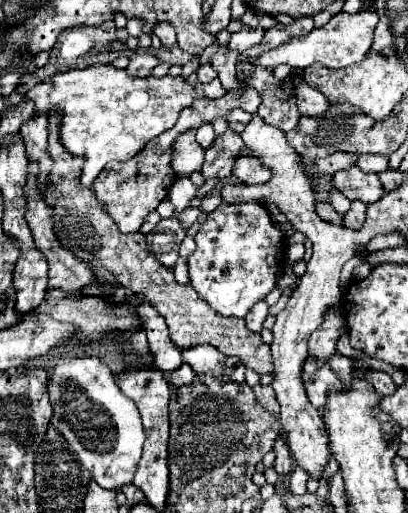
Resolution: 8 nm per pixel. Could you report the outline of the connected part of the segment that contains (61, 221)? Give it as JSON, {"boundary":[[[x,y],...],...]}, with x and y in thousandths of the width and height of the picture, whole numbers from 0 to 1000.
{"boundary":[[[120,220],[120,302],[130,310],[130,326],[120,333],[115,357],[115,392],[135,404],[135,439],[140,439],[140,462],[145,470],[169,481],[199,509],[208,513],[248,513],[257,517],[287,548],[321,563],[336,575],[350,575],[360,587],[375,591],[375,598],[404,618],[424,669],[444,680],[468,680],[483,673],[517,673],[537,680],[547,692],[566,696],[581,692],[596,700],[600,715],[630,723],[635,731],[669,731],[669,704],[659,692],[659,673],[645,669],[635,649],[620,649],[600,637],[596,622],[581,618],[542,618],[532,614],[502,587],[488,583],[488,575],[473,567],[468,556],[439,556],[424,540],[424,528],[400,520],[360,485],[355,462],[336,454],[301,458],[287,450],[287,439],[267,423],[267,415],[252,407],[252,400],[238,392],[223,368],[203,365],[194,345],[203,329],[199,306],[174,302],[150,271],[145,271],[145,248],[150,248],[150,224]]]}

